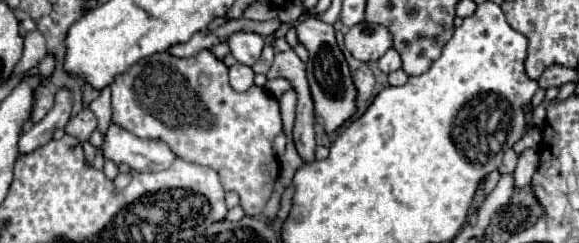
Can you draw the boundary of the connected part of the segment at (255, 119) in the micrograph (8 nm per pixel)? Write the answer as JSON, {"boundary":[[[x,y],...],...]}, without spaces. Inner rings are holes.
{"boundary":[[[201,50],[197,56],[183,60],[163,52],[145,58],[129,72],[117,76],[117,80],[111,84],[111,104],[113,124],[139,138],[161,138],[179,158],[213,168],[219,174],[223,188],[227,192],[235,190],[239,194],[245,214],[261,218],[273,184],[279,176],[279,162],[273,154],[273,140],[283,132],[279,102],[267,90],[263,92],[263,88],[251,86],[247,92],[235,92],[229,86],[227,66],[209,50]]]}

